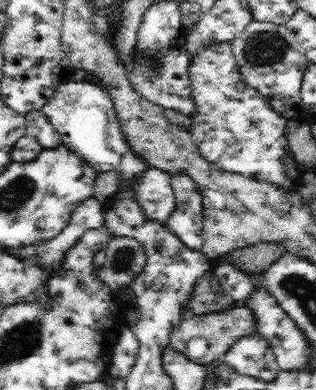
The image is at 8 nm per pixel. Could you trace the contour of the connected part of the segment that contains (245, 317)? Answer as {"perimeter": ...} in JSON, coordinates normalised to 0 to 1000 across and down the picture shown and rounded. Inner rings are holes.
{"perimeter":[[[750,779],[741,790],[712,800],[677,800],[674,805],[636,810],[617,808],[601,818],[585,818],[585,823],[544,844],[544,862],[535,864],[535,890],[573,908],[589,908],[598,874],[611,867],[649,869],[661,882],[661,895],[655,895],[649,913],[630,921],[598,915],[604,926],[649,936],[687,921],[703,921],[718,908],[718,900],[769,864],[804,859],[810,851],[807,828],[810,815],[801,797],[769,779]]]}

